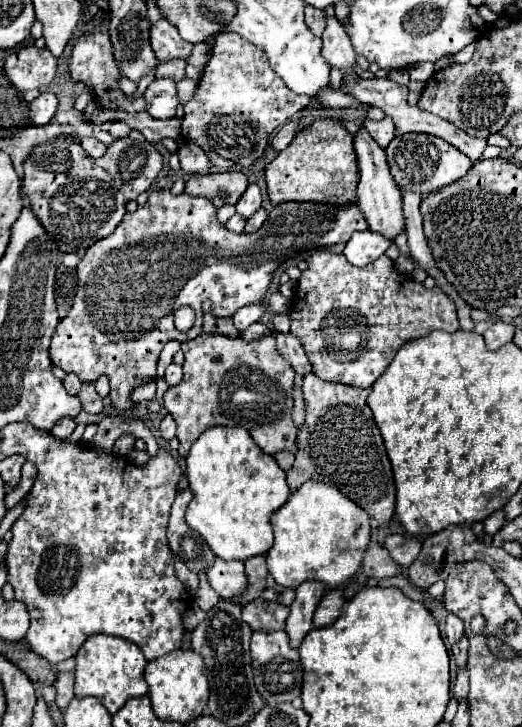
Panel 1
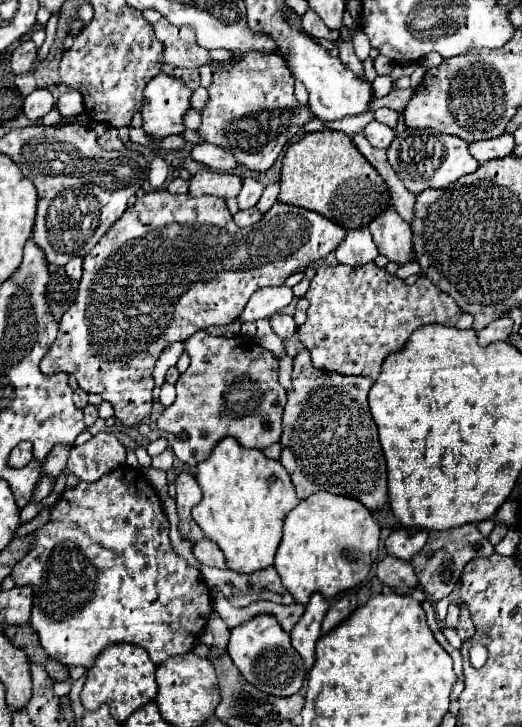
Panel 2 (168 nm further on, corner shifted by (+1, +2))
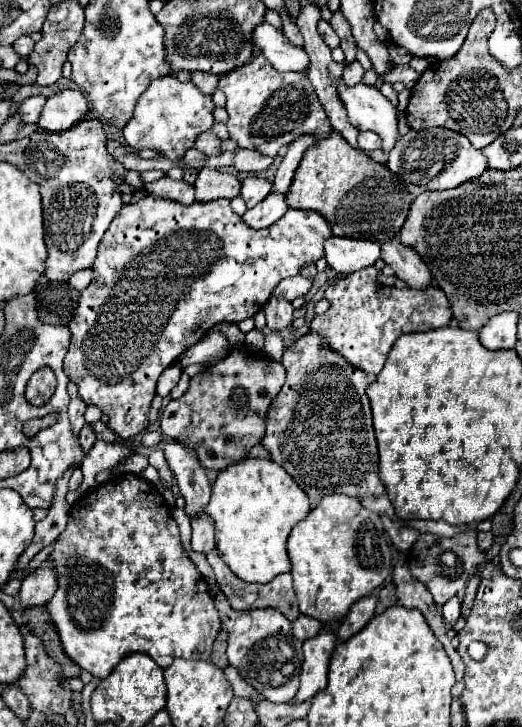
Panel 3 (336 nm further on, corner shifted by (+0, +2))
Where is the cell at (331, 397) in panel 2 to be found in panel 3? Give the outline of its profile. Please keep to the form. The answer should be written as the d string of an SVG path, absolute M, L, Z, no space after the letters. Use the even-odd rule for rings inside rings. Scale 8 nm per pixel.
M310 332L284 350L282 364L286 368L286 384L268 410L266 436L262 440L272 454L272 460L280 464L306 492L312 508L332 492L360 500L386 494L386 488L378 476L378 444L372 428L370 402L366 396L366 388L374 382L374 376L358 372L358 368L350 368L342 356L334 356L328 350L330 348L322 348L322 340Z

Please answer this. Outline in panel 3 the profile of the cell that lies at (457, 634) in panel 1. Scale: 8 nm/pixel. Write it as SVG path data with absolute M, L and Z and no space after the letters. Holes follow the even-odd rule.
M452 598L450 602L446 602L446 604L442 606L442 618L444 618L446 626L454 628L456 620L460 618L460 600L458 600L458 598Z

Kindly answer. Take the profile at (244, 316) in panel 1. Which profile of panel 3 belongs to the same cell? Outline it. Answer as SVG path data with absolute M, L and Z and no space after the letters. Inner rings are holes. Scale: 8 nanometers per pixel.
M300 274L298 276L292 276L292 278L286 278L282 280L274 292L272 292L272 298L284 298L284 300L294 300L298 296L306 296L308 290L312 286L312 280L306 280L302 278Z

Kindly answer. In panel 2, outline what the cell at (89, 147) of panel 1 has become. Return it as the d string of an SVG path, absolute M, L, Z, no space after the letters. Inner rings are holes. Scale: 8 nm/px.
M107 128L107 132L103 136L99 136L99 146L103 150L123 150L125 148L125 144L119 140L115 128Z

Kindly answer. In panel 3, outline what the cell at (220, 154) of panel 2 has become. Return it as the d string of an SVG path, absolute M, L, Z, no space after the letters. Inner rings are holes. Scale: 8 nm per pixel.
M236 148L234 152L234 162L232 162L232 170L238 172L262 172L266 170L274 158L270 156L262 156L260 152L252 152L252 150L244 150L244 148Z

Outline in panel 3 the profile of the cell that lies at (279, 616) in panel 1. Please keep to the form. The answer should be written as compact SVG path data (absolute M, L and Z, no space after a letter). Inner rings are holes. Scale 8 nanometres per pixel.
M300 614L300 616L292 622L292 634L294 634L294 638L298 638L298 640L306 640L306 638L314 636L314 634L318 632L318 628L322 628L322 622L318 622L318 620L310 618L310 616L304 616L304 614Z

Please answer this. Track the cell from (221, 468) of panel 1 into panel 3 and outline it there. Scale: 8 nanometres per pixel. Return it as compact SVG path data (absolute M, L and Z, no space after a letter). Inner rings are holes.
M244 458L228 464L222 472L216 474L216 480L212 482L212 496L204 512L212 518L216 526L216 548L222 560L230 566L230 570L244 582L266 584L274 576L290 572L286 538L290 530L306 518L306 514L310 512L310 504L306 500L306 494L298 488L298 484L294 484L292 476L282 466L274 464L272 460Z

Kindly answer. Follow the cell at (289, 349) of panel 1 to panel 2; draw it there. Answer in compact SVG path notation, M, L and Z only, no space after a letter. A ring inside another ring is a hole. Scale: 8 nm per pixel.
M277 312L277 314L273 314L273 316L269 318L269 322L271 322L273 332L275 332L279 338L291 338L291 336L297 332L295 320L293 320L293 316L289 316L289 314Z

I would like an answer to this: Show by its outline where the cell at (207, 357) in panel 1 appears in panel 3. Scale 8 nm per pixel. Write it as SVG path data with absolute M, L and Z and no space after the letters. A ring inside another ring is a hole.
M232 348L228 356L218 360L216 364L204 368L196 376L190 378L188 390L178 400L170 400L158 416L158 430L162 436L168 436L180 444L184 444L188 450L192 450L198 458L198 462L204 468L210 470L222 470L226 464L234 460L242 460L248 456L250 448L260 444L266 432L266 414L272 404L272 400L278 396L278 392L284 386L284 366L274 362L272 358L264 354L252 356L246 348Z

